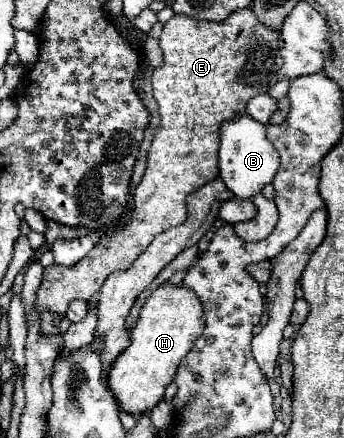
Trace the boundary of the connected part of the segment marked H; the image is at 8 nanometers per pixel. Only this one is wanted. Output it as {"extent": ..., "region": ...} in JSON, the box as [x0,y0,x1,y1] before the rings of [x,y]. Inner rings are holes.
{"extent":[109,284,205,414],"region":[[[161,284],[159,288],[155,288],[143,310],[141,316],[137,320],[137,326],[131,330],[131,344],[129,348],[113,362],[111,370],[109,370],[109,388],[113,392],[113,396],[119,400],[121,410],[129,412],[129,414],[145,414],[151,408],[155,408],[163,396],[165,396],[165,388],[167,384],[175,378],[177,366],[183,360],[185,352],[189,352],[195,344],[195,340],[199,338],[199,334],[205,328],[205,314],[201,308],[201,302],[197,300],[197,294],[185,286],[179,284]]]}

